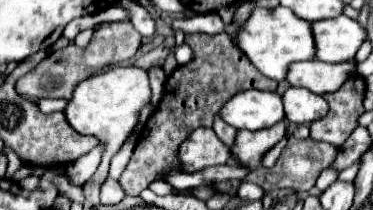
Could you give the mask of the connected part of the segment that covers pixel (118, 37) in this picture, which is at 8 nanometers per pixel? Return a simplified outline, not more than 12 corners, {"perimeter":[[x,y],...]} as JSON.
{"perimeter":[[130,21],[104,23],[18,79],[30,99],[70,99],[78,81],[134,57]]}

